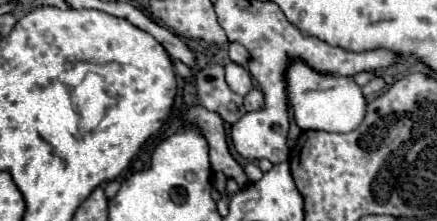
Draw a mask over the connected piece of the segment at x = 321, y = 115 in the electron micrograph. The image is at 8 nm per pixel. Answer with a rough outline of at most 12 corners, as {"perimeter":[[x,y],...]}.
{"perimeter":[[301,58],[285,90],[301,130],[349,132],[365,118],[351,76],[323,74]]}

